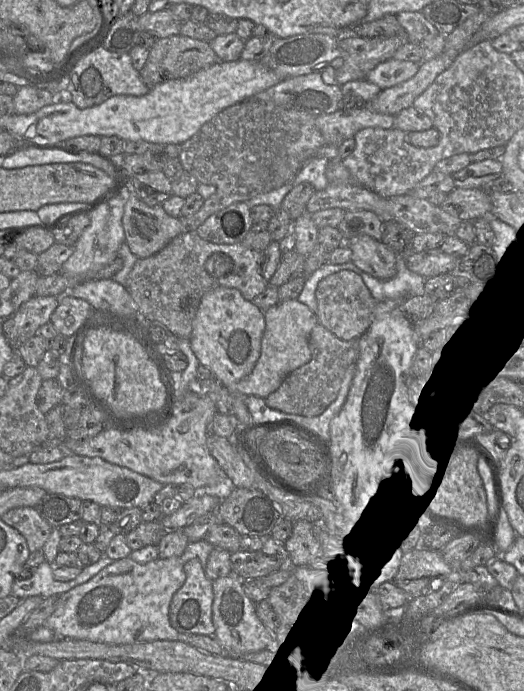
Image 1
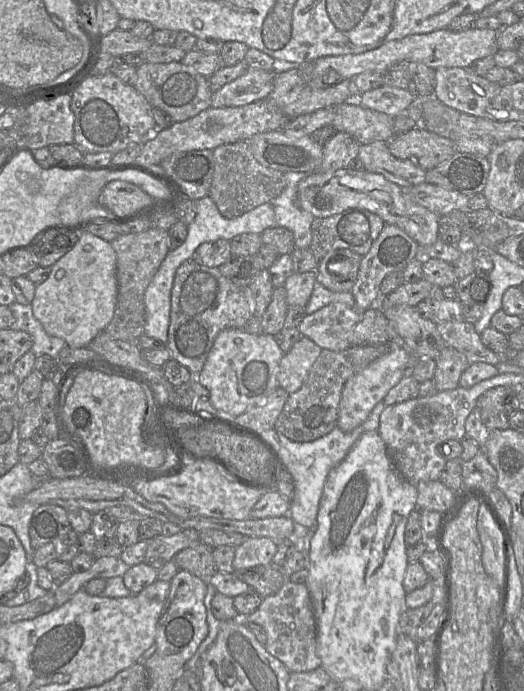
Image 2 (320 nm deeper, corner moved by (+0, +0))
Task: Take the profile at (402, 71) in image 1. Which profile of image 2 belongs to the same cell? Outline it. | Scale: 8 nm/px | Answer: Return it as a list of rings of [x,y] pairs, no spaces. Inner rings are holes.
[[[383,85],[361,94],[356,102],[364,108],[383,112],[394,118],[406,109],[413,99],[414,96],[406,89]]]

